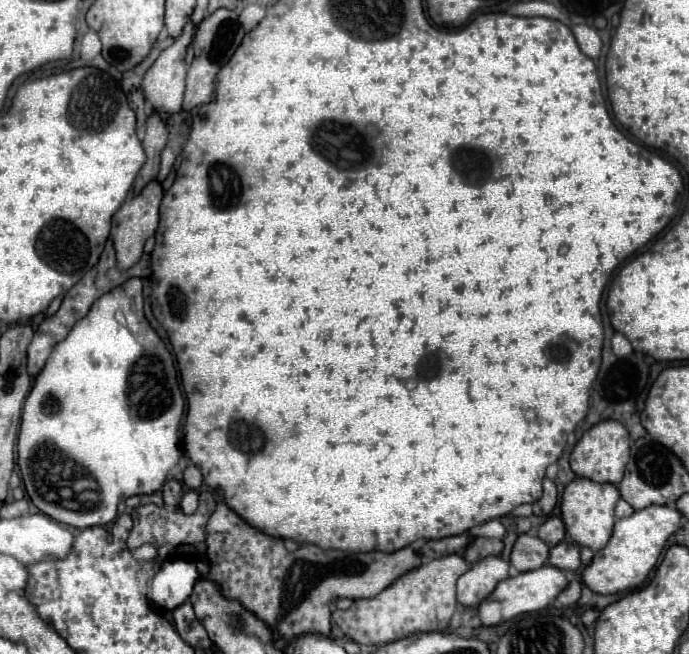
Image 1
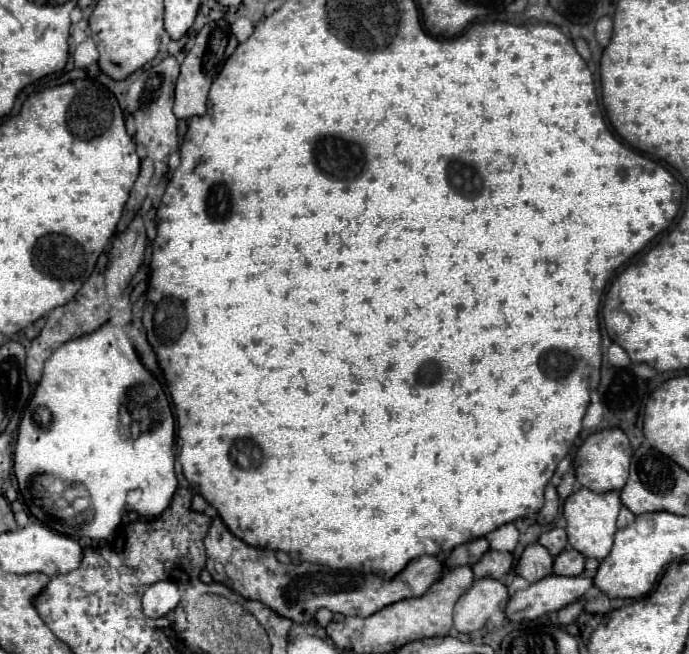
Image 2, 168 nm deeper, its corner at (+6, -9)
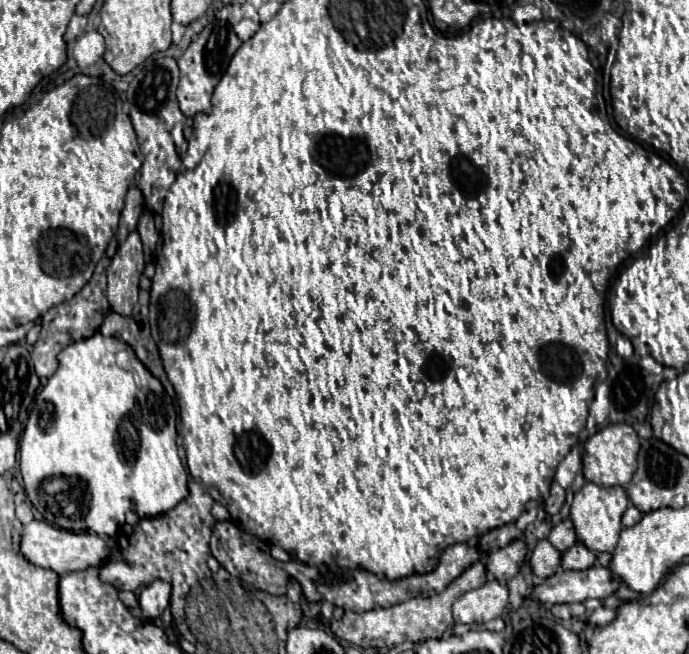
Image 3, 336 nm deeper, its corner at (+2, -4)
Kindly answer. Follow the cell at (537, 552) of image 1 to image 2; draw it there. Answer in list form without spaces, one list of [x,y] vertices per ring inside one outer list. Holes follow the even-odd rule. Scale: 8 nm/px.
[[[529,543],[517,559],[515,573],[525,577],[527,581],[537,581],[551,573],[551,563],[551,555],[545,547],[541,547],[539,543]]]

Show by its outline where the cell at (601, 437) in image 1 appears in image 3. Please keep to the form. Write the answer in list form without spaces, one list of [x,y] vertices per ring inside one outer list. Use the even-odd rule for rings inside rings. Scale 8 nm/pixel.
[[[611,424],[587,440],[583,454],[583,474],[587,480],[599,486],[625,486],[635,474],[637,452],[639,452],[637,432],[629,424]]]

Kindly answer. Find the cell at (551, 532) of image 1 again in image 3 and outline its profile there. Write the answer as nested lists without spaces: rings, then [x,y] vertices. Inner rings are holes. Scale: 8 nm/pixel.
[[[567,518],[567,520],[563,520],[563,522],[559,522],[553,530],[551,530],[551,534],[549,534],[549,538],[547,538],[559,552],[565,552],[565,550],[569,550],[575,542],[577,542],[577,534],[575,534],[575,528],[573,528],[573,522]]]

